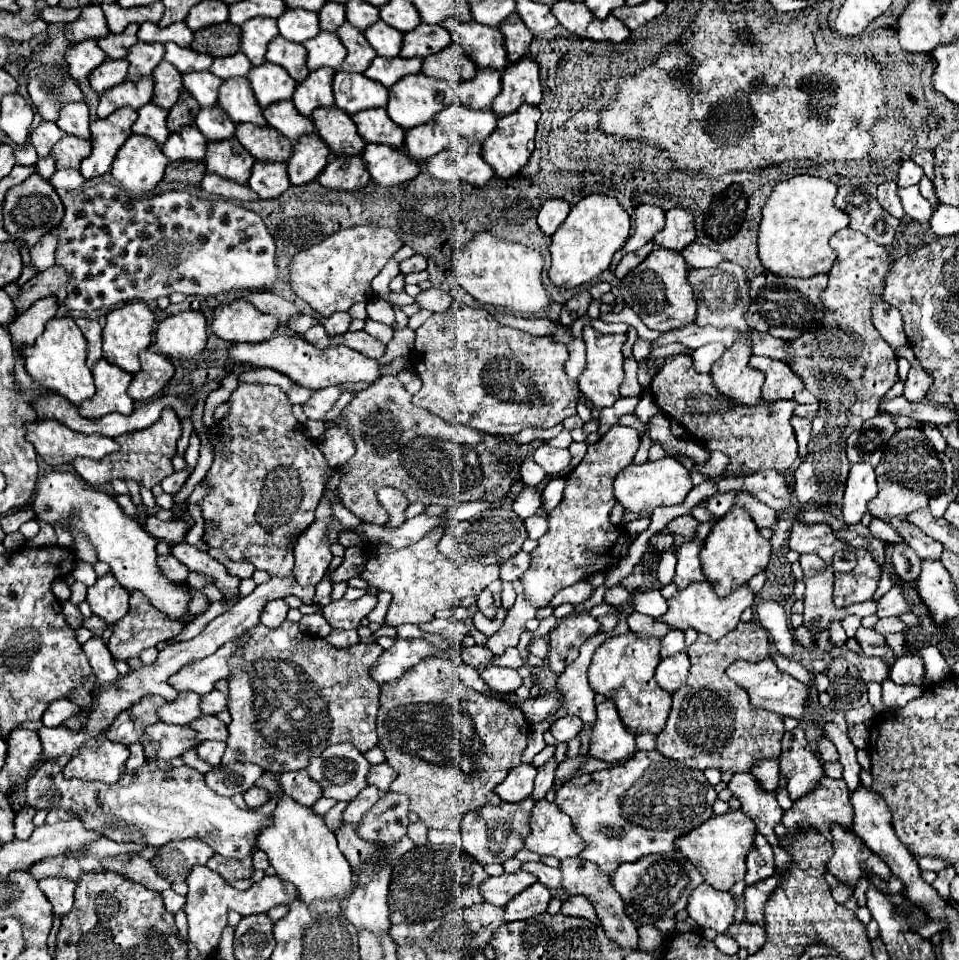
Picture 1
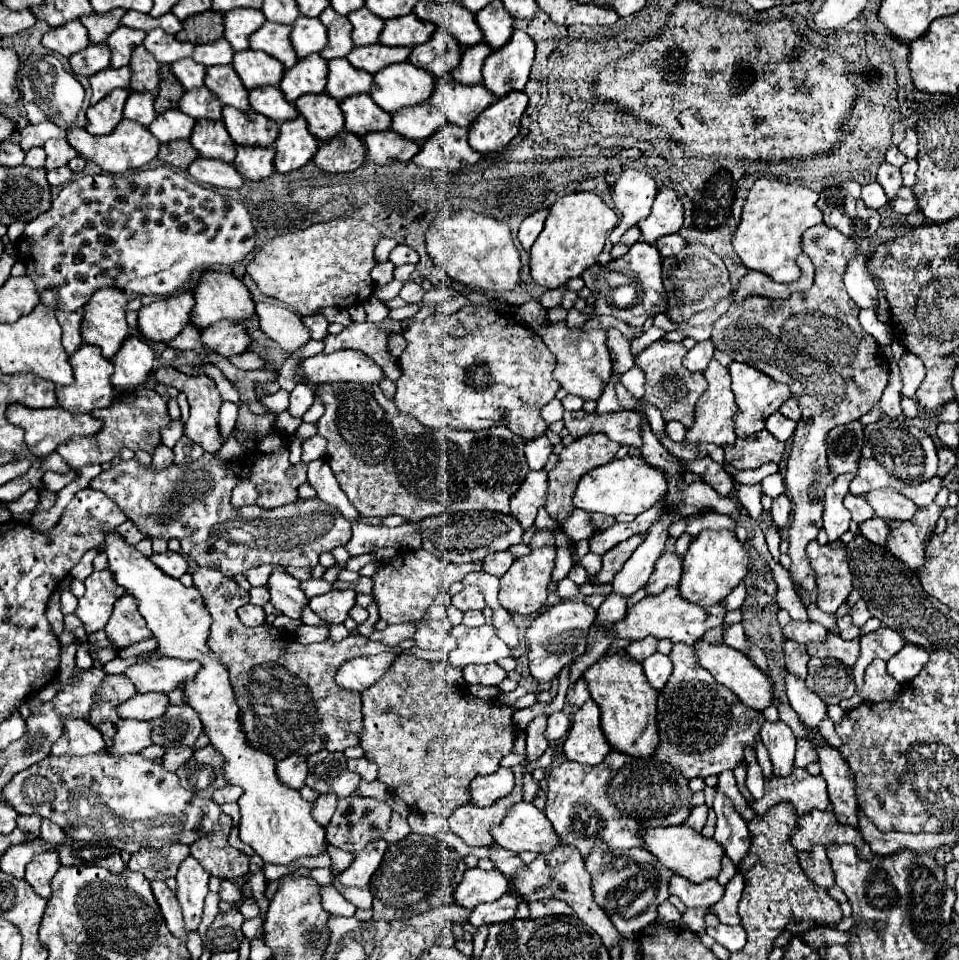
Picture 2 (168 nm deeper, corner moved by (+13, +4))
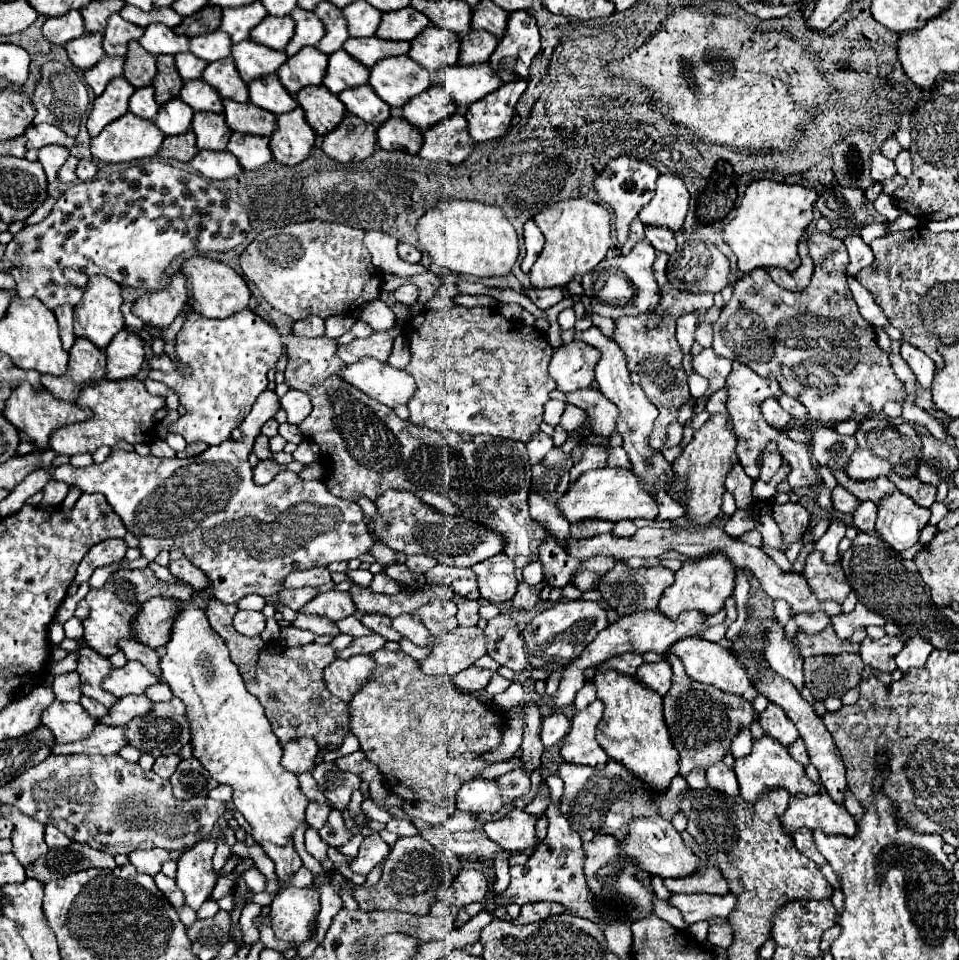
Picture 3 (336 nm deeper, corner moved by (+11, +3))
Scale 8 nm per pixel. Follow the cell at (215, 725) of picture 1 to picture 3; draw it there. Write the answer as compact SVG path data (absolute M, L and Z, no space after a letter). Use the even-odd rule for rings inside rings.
M173 698L169 702L159 702L153 706L153 710L145 716L137 716L131 720L125 728L125 736L131 746L139 748L141 752L153 754L155 758L167 756L167 754L177 754L189 740L191 740L191 726L185 716L183 702L179 698Z

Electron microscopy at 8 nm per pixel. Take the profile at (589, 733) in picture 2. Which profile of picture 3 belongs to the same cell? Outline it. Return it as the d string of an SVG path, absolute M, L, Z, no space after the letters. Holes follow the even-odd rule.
M593 700L585 710L577 712L571 720L571 730L563 738L561 758L571 764L587 764L595 770L603 770L609 756L595 740L595 728L603 716L603 704Z

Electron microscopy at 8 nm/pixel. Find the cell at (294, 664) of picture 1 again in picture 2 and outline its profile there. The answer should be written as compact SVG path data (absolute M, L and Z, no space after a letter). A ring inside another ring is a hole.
M197 567L193 573L193 585L199 589L205 609L213 619L207 643L221 663L229 667L229 679L235 689L237 705L241 707L245 735L253 747L271 753L277 761L289 755L313 755L323 749L345 751L347 747L359 745L357 733L361 731L361 697L357 691L345 691L335 683L335 673L347 659L390 651L450 665L447 655L441 651L418 647L405 651L399 645L392 647L371 643L361 635L349 635L339 643L325 639L321 643L301 645L267 623L249 629L237 617L237 609L249 603L249 593L239 583L225 579L219 571Z

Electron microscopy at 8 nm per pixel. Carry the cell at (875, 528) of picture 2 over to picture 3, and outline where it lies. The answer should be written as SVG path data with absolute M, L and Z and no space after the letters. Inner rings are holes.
M861 502L853 514L853 524L867 534L875 534L875 520L877 520L877 506L873 502Z

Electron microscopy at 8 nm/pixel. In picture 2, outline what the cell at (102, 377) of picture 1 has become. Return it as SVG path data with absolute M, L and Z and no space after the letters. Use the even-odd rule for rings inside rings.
M83 343L71 357L69 363L73 367L73 377L75 381L67 387L57 385L55 387L55 395L57 401L63 409L71 411L71 413L89 413L93 409L101 409L101 407L109 407L113 401L113 385L109 383L109 377L113 373L113 363L109 359L105 359L101 355L101 349L97 345L89 345Z

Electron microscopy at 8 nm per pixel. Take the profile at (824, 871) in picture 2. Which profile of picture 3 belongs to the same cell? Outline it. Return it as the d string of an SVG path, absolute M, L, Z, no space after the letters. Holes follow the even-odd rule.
M807 828L797 830L797 832L793 834L793 840L795 840L795 848L797 848L803 856L811 858L817 866L823 866L823 864L827 862L827 860L823 858L823 854L817 852L817 848L815 848L815 844L813 844L813 834L811 834Z

